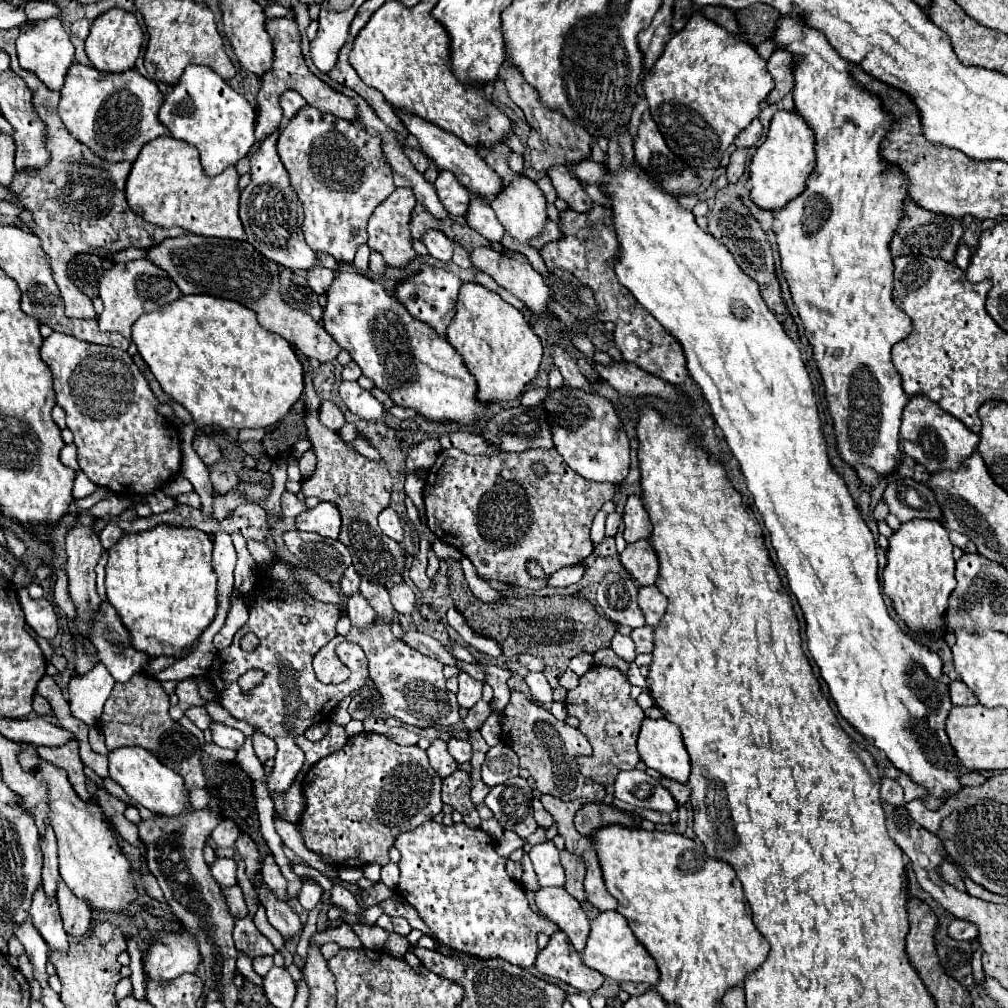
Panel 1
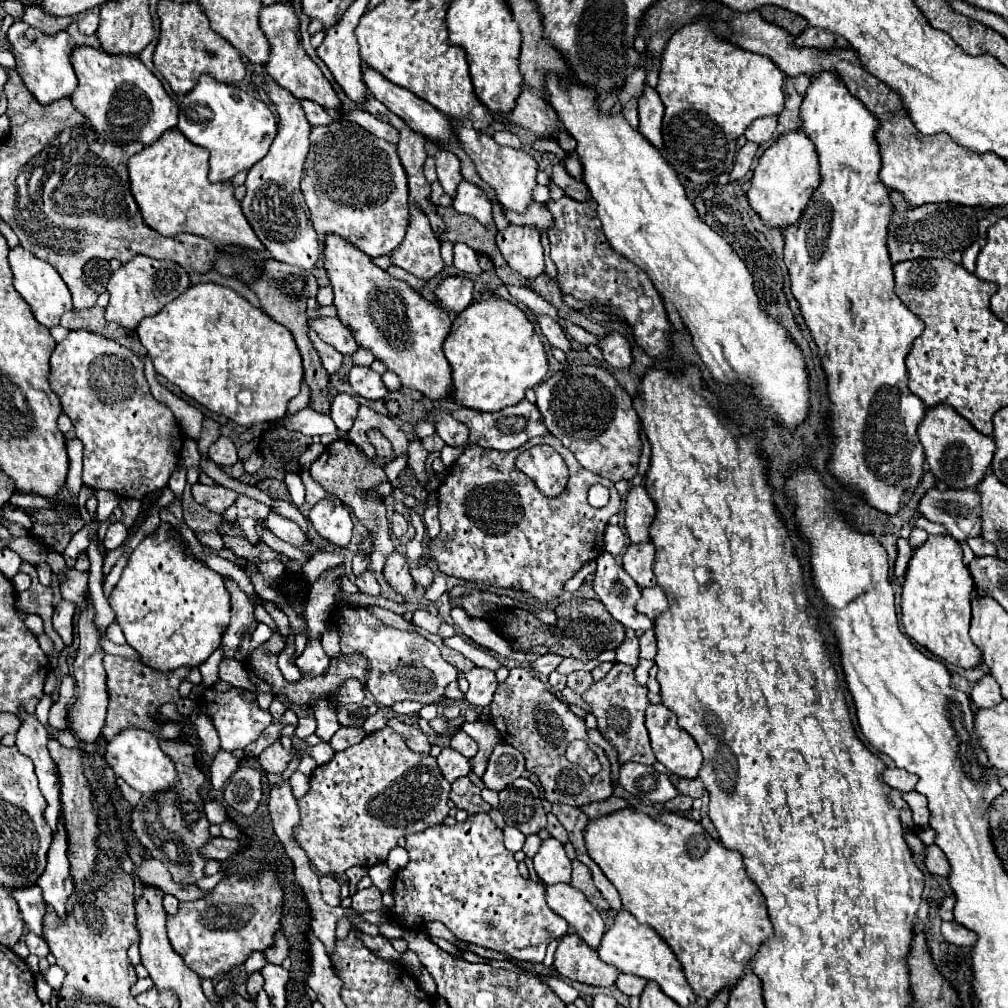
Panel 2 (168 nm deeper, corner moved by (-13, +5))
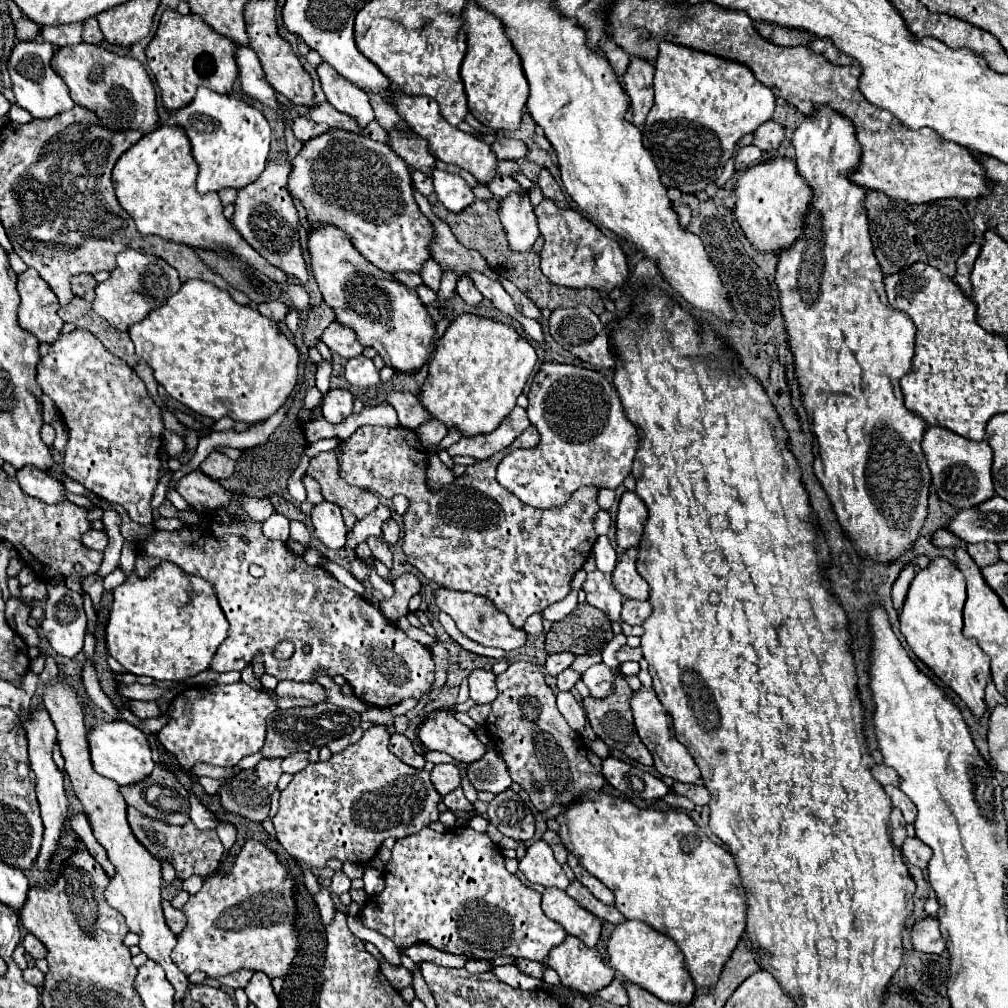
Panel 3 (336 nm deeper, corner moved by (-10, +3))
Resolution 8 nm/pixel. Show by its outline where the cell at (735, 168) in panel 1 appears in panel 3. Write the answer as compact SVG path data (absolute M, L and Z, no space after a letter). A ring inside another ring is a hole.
M743 146L737 150L737 156L735 156L735 170L743 172L747 166L751 166L755 160L761 158L761 150L757 146Z

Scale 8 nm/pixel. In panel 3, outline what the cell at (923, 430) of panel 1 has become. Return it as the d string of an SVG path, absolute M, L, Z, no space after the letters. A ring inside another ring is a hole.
M933 426L933 428L927 428L923 436L923 454L927 458L939 498L949 502L953 508L977 506L981 504L981 500L987 500L989 496L993 496L995 492L991 482L993 452L985 440L971 442L963 436L957 436L955 432L949 432L947 428Z

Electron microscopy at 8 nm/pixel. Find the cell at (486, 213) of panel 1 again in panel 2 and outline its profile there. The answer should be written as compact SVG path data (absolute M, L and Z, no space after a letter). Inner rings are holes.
M462 180L456 188L456 194L452 198L452 208L460 214L468 214L478 218L480 224L492 222L492 204L482 188L478 188L472 182Z

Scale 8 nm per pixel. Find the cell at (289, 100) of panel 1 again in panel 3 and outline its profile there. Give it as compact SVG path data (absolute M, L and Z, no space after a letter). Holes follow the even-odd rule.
M297 116L297 118L293 120L293 134L295 134L299 140L303 140L303 142L307 142L309 138L319 136L319 134L323 134L323 132L327 132L327 130L329 130L327 124L313 124L313 120L309 120L307 116Z

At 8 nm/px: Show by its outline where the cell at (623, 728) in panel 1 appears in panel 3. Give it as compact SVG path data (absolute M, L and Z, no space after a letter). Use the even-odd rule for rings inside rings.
M619 672L619 674L615 674L613 690L611 690L609 696L605 696L605 698L587 696L587 698L583 700L583 706L585 706L585 710L587 710L587 718L589 718L589 722L591 722L591 728L595 730L595 734L597 734L607 746L619 748L619 750L625 752L629 758L639 760L639 762L645 764L645 766L653 766L653 756L647 752L645 744L641 742L641 738L639 738L637 732L635 732L633 712L631 712L631 706L629 706L631 696L633 696L633 690L629 688L625 676ZM595 706L599 706L599 708L595 708Z

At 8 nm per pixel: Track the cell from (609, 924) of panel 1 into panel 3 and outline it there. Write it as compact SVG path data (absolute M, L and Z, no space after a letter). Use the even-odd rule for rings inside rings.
M625 920L615 926L607 944L607 954L613 970L621 972L625 980L649 990L659 1000L665 1000L669 1004L689 1004L693 1000L695 984L683 968L683 954L679 952L677 944L669 936L647 926L645 922Z

